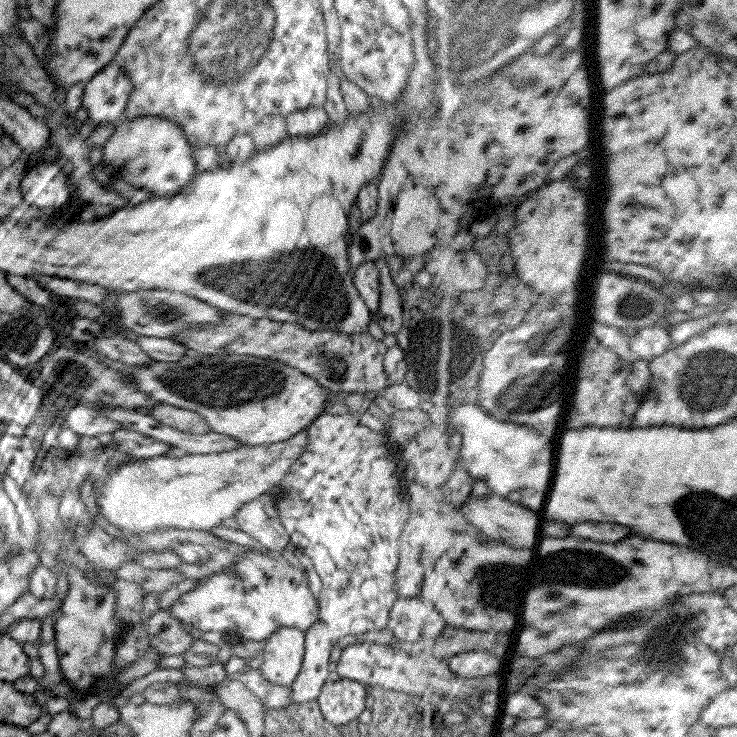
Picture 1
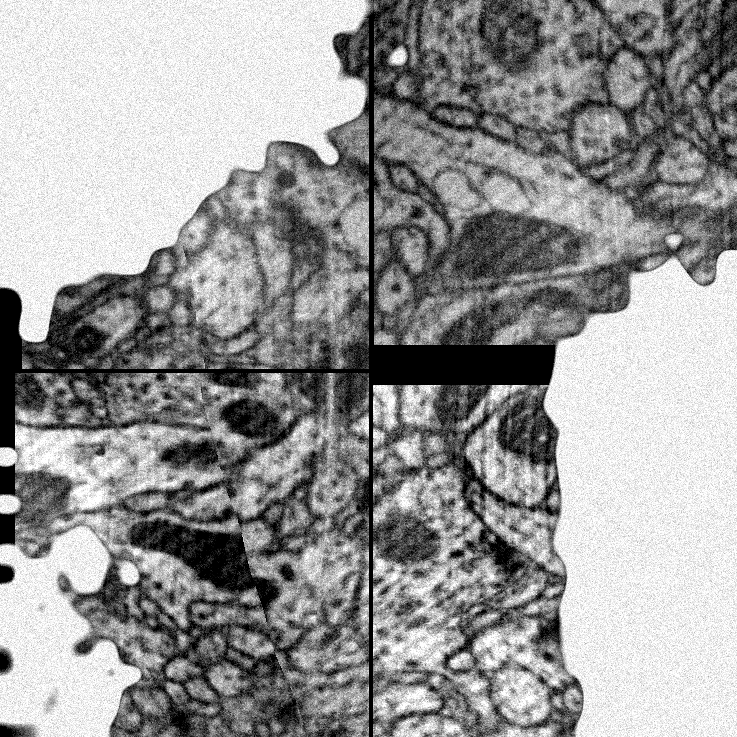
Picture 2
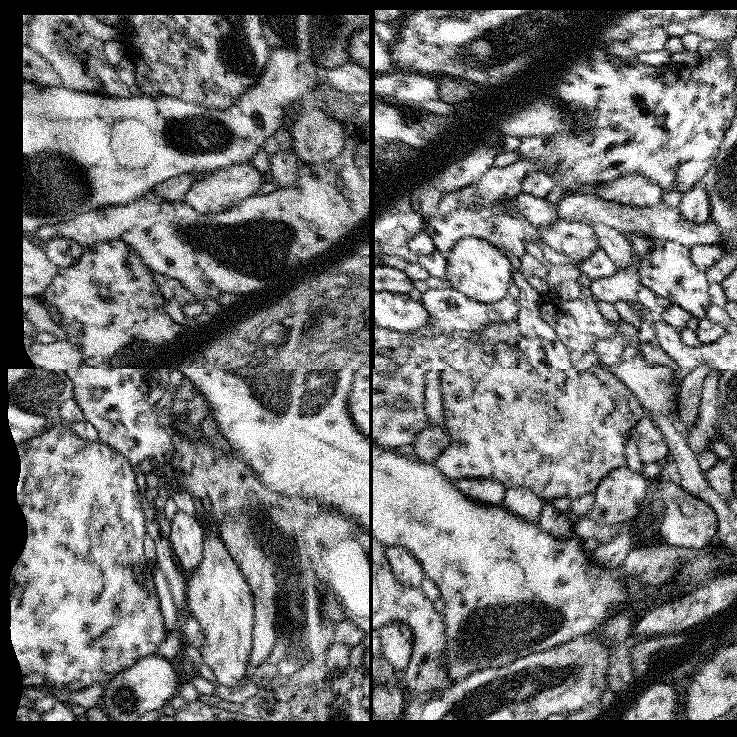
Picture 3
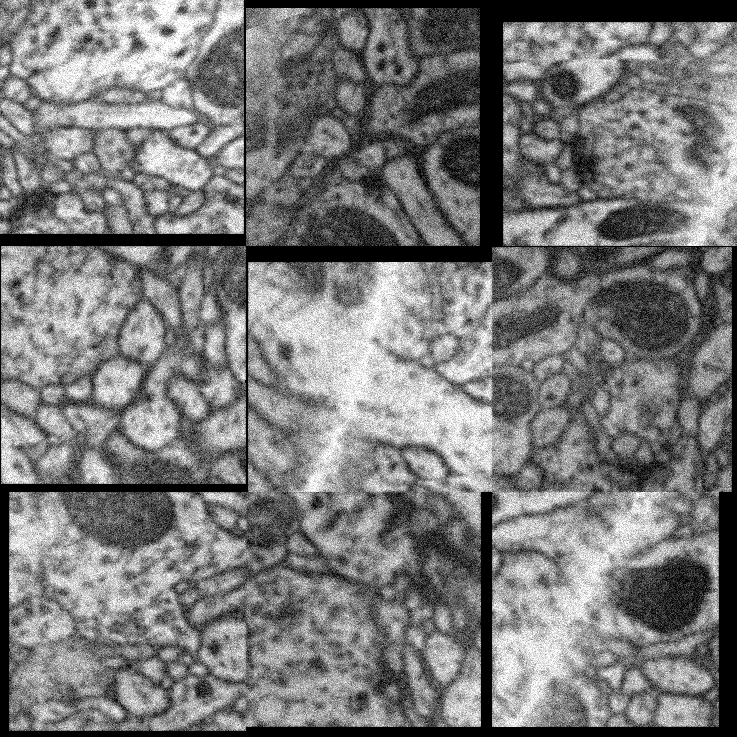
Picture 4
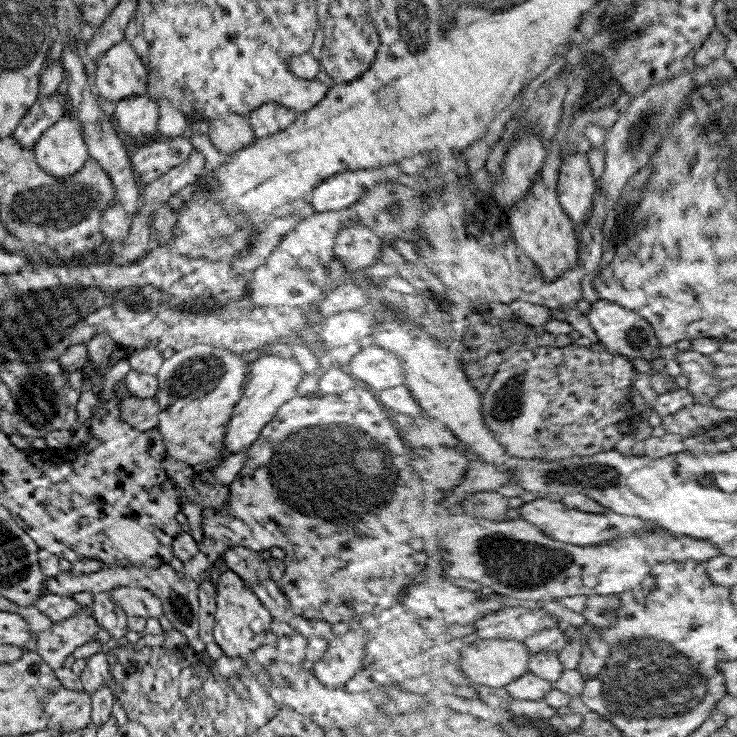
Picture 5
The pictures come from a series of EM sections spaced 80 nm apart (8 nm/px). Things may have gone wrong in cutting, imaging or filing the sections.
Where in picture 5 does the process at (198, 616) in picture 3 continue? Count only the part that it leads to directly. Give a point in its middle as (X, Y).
(540, 226)

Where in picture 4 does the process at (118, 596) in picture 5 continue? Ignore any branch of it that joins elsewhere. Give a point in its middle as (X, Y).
(69, 143)

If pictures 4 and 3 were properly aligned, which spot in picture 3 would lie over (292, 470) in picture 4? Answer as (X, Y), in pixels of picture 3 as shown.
(270, 572)

